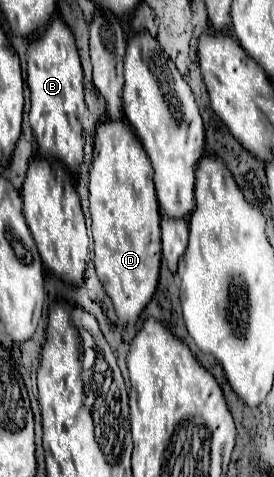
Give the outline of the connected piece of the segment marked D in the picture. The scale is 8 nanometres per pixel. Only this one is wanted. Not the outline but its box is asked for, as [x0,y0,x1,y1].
[89,121,161,323]

